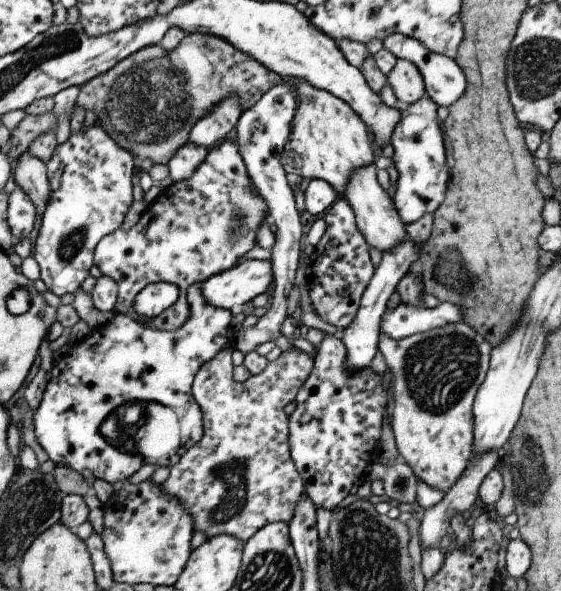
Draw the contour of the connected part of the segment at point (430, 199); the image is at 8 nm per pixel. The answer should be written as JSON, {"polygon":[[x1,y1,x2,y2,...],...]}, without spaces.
{"polygon":[[427,96,411,105,401,106,401,118,388,143,392,148,391,159,398,174,392,200,403,225,416,222,425,214,432,216,444,198,448,174,445,167,443,138,435,114,436,108]]}

